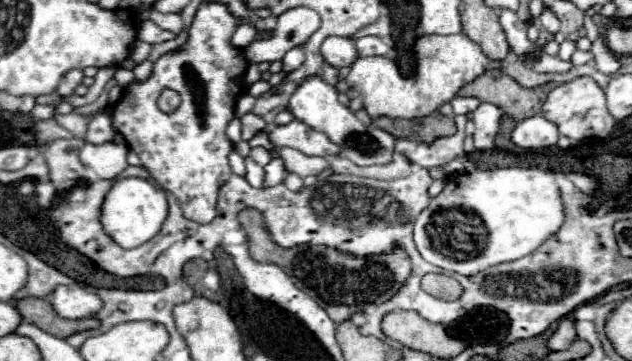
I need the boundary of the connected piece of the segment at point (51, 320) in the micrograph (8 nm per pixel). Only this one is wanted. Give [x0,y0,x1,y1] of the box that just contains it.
[16,297,100,339]

